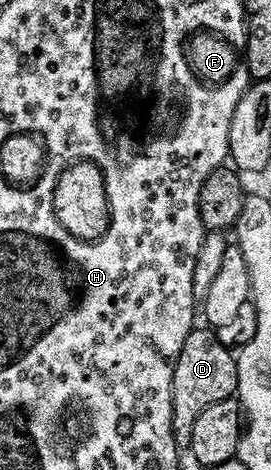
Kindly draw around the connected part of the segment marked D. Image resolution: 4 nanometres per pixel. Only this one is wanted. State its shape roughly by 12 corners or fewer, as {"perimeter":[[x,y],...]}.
{"perimeter":[[193,327],[174,363],[172,430],[187,447],[206,407],[236,397],[236,353]]}

